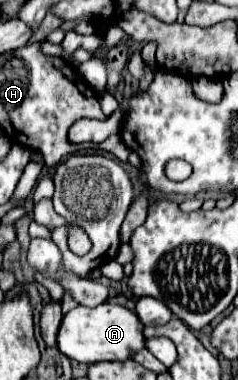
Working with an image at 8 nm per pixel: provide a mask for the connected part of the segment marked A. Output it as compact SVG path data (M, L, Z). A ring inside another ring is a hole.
M104 302L102 306L96 308L76 306L64 316L58 332L58 350L66 354L70 360L84 364L94 364L104 360L124 362L144 348L146 348L146 338L142 334L142 322L136 316L136 312L112 302Z

